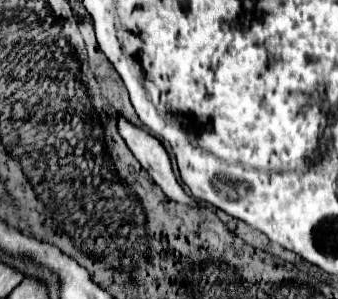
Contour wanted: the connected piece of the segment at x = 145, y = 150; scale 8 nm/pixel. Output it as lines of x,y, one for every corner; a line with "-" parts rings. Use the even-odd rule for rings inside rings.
123,115
117,117
117,123
119,123
119,135
125,139
127,147
131,149
135,159
141,163
141,167
147,169
147,173
153,177
153,181
165,191
165,195
177,203
197,205
195,199
189,197
177,183
163,143
157,137
153,137
151,133
143,131
141,127
135,127
133,123
129,123

